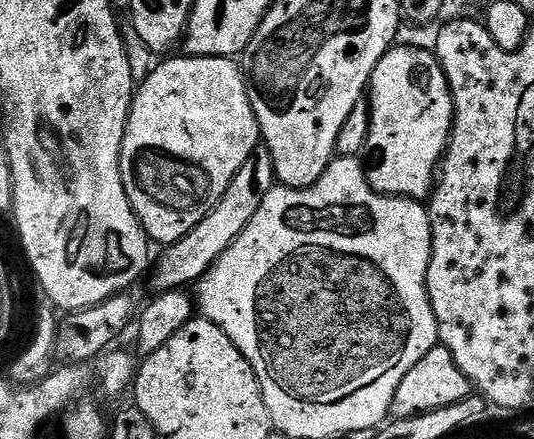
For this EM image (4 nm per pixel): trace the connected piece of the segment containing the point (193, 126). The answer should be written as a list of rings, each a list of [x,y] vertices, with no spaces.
[[[169,56],[158,61],[161,63],[146,76],[145,83],[142,86],[140,83],[136,87],[133,103],[129,109],[129,119],[125,125],[125,135],[121,141],[121,179],[125,185],[129,202],[133,205],[133,210],[146,234],[154,243],[161,242],[160,244],[172,244],[183,236],[187,236],[187,232],[191,232],[191,228],[195,228],[195,224],[199,224],[203,220],[203,216],[207,216],[207,212],[211,212],[211,208],[215,208],[217,201],[227,192],[235,172],[239,172],[239,168],[243,168],[243,164],[247,164],[249,157],[258,150],[263,142],[257,117],[251,108],[249,83],[246,82],[240,65],[233,58],[173,57]]]

